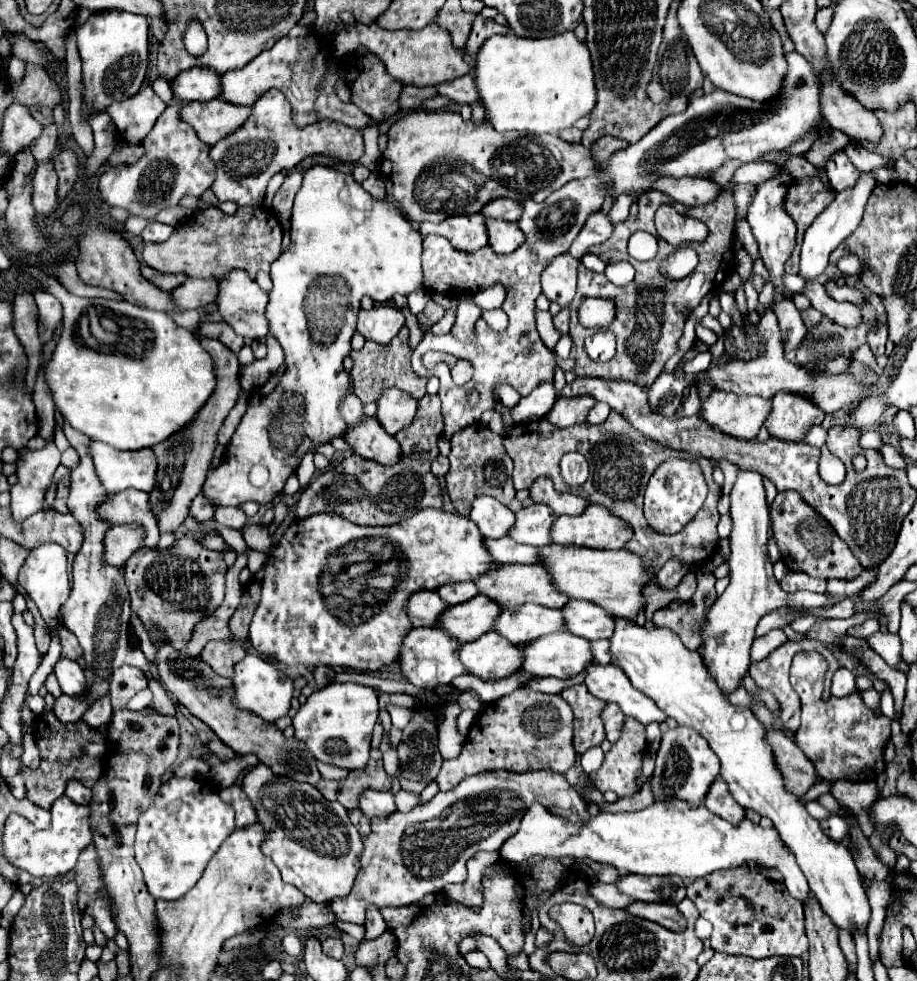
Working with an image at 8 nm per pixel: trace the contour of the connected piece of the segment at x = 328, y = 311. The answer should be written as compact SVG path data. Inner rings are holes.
M322 165L308 169L296 195L290 223L292 243L272 263L270 277L274 289L270 291L270 303L266 307L270 335L274 335L286 355L284 369L278 371L280 377L272 375L260 389L250 393L250 409L246 409L232 435L232 441L228 443L228 457L218 469L210 469L202 493L214 507L238 507L246 501L266 505L274 501L274 497L282 493L286 479L298 469L300 459L308 451L314 451L318 445L332 443L336 437L344 437L348 423L340 415L340 401L350 393L350 375L344 371L342 359L350 353L350 337L356 331L356 315L360 311L362 297L368 295L372 301L384 303L394 295L408 297L414 291L426 289L420 259L422 235L394 203L374 199L350 175ZM256 467L266 469L266 479L262 483L250 481L250 473Z

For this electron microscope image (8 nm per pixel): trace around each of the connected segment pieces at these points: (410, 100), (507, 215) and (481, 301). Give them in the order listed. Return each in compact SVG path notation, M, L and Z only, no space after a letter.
M408 85L402 89L402 95L400 95L400 105L410 111L410 109L418 109L422 105L424 99L430 99L430 97L436 97L436 89L434 87L414 87L414 85Z
M494 199L482 209L482 215L494 217L494 219L506 219L506 221L518 221L520 219L520 203L514 199Z
M494 283L494 287L488 287L488 289L481 292L474 294L461 293L458 295L459 302L471 300L480 305L482 309L500 309L504 299L506 299L506 291L504 291L504 287L500 283Z

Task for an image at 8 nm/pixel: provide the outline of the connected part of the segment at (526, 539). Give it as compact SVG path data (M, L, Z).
M542 503L524 507L516 513L516 525L510 531L510 537L516 543L534 545L534 547L546 547L552 545L550 529L556 519L556 513Z

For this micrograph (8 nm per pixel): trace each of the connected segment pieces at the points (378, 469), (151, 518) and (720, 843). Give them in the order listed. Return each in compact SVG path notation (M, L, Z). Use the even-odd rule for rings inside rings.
M424 395L414 421L404 427L396 439L402 447L402 461L386 467L362 457L346 457L336 469L318 475L300 495L296 503L296 517L306 519L316 513L340 515L356 525L394 525L412 513L426 507L442 507L442 489L438 479L430 473L430 463L438 457L436 441L442 437L442 413L438 395Z
M126 489L120 493L110 495L108 503L104 503L102 507L102 515L104 519L108 519L110 523L140 523L146 529L146 537L144 537L144 545L146 547L156 547L158 539L160 539L160 529L156 523L156 515L152 515L150 507L148 507L148 495L144 491L136 491L136 489Z
M684 801L654 803L634 813L596 813L586 823L570 823L564 817L552 815L540 803L534 803L526 811L518 833L502 845L500 855L510 863L522 863L534 855L554 859L590 857L598 863L614 865L624 873L678 875L682 879L700 879L716 869L732 869L754 861L764 867L776 867L784 877L786 889L800 903L810 899L808 881L774 827L762 829L748 819L734 827L718 815L712 815L704 805L690 809Z

